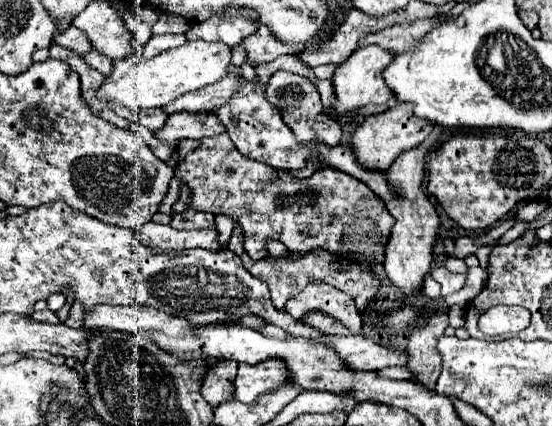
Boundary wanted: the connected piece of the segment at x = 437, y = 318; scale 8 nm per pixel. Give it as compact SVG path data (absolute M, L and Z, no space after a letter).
M438 308L436 314L428 318L426 324L414 328L408 336L408 364L406 368L414 374L414 380L428 390L434 390L438 374L440 374L440 354L436 350L436 340L444 334L448 326L448 316Z

